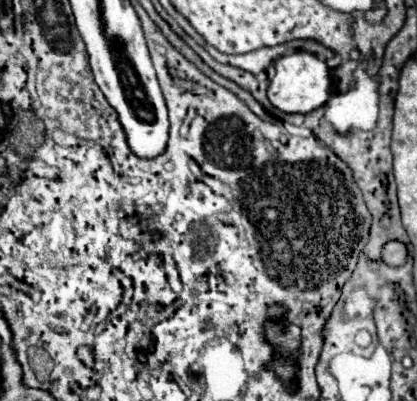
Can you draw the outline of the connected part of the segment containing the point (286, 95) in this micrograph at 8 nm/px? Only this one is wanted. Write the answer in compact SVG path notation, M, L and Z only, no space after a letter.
M298 51L294 55L284 55L276 61L276 75L268 87L268 99L274 107L284 113L310 113L326 105L330 95L336 91L338 79L332 75L324 59L308 51Z

